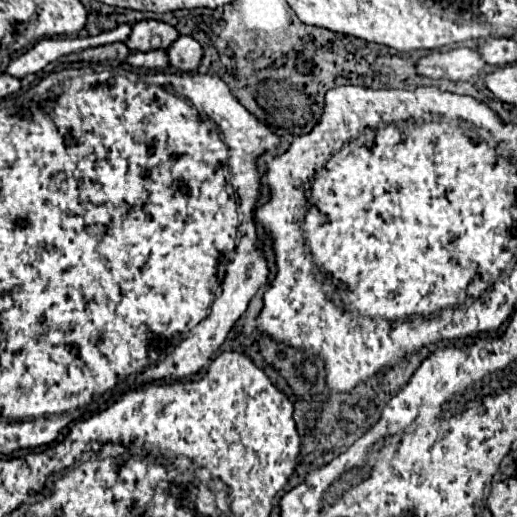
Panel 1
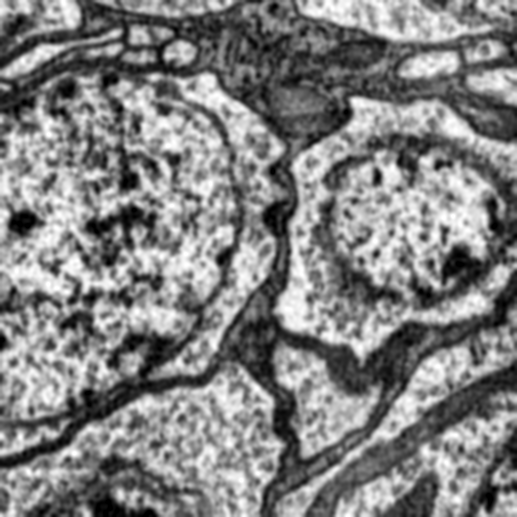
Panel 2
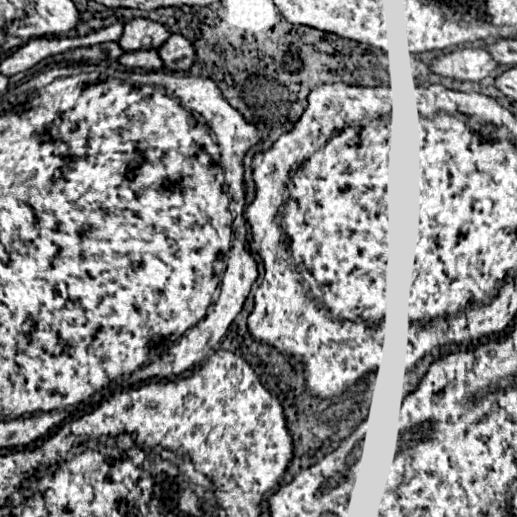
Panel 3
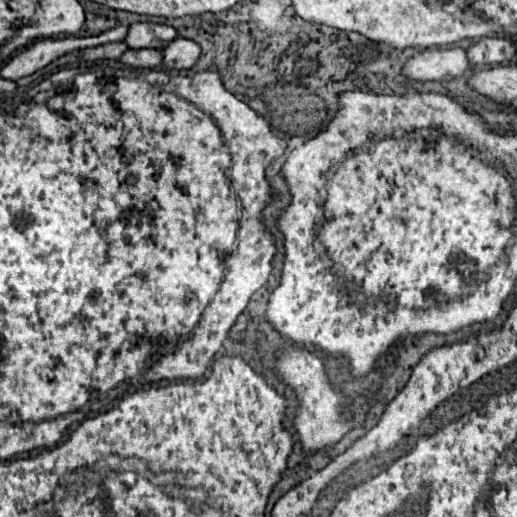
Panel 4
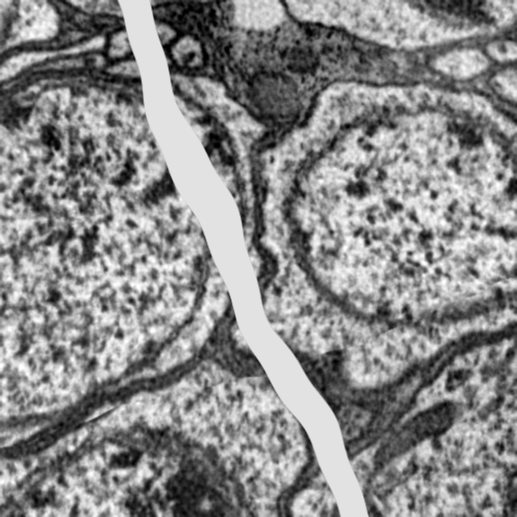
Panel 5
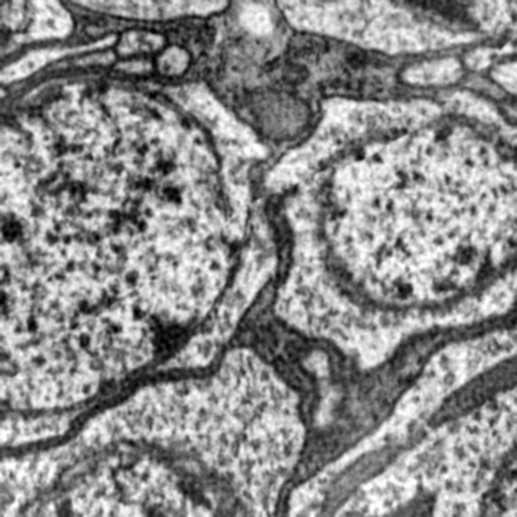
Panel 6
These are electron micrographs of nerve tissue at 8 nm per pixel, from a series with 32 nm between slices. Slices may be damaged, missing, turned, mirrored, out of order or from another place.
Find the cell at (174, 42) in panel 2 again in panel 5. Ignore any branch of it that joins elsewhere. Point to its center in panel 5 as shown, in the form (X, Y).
(188, 52)

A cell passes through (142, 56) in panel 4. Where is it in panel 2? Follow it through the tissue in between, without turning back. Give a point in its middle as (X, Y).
(132, 58)

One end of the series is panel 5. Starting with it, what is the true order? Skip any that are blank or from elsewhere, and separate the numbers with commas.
5, 3, 1, 6, 4, 2

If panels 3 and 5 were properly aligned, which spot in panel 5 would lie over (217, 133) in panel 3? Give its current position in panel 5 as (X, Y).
(228, 129)

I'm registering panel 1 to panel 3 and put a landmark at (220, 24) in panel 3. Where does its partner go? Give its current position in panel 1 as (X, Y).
(230, 24)

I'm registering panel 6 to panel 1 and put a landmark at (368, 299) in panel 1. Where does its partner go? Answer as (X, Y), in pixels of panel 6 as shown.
(379, 292)

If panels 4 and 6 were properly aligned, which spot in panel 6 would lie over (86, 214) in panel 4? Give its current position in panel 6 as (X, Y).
(75, 221)

